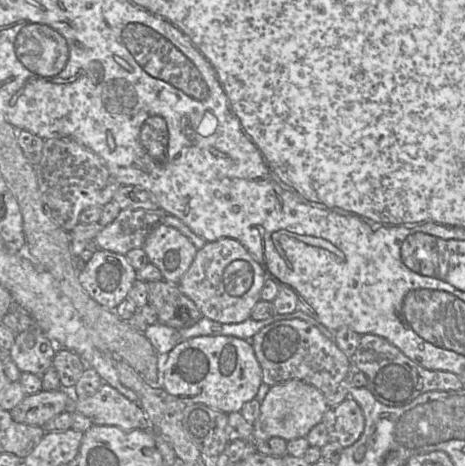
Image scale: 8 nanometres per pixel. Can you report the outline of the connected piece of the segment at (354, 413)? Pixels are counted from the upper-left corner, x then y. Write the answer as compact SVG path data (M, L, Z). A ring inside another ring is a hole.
M348 397L337 406L329 407L322 418L322 423L327 429L329 442L337 442L343 448L347 448L360 438L365 418L359 404Z

